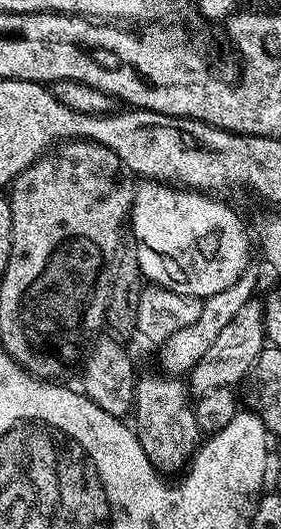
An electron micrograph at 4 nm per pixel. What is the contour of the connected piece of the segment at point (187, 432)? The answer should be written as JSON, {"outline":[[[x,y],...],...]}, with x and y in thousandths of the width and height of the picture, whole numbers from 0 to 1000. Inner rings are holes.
{"outline":[[[562,705],[523,707],[512,715],[505,709],[484,720],[473,811],[502,847],[516,847],[516,862],[530,862],[555,888],[584,900],[623,900],[676,875],[708,849],[715,815],[669,724],[648,713]]]}

